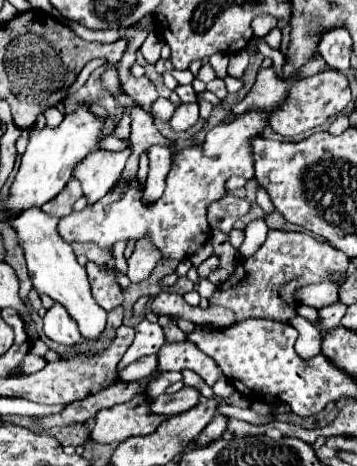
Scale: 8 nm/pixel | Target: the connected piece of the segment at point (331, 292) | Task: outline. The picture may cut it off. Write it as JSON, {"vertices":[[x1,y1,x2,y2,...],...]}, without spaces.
{"vertices":[[324,281,324,283,318,283,318,285,308,285,308,287,300,289,296,297,298,297,300,303,306,303,306,305,318,307,318,309,334,305,334,303,340,301,338,287,332,281]]}

